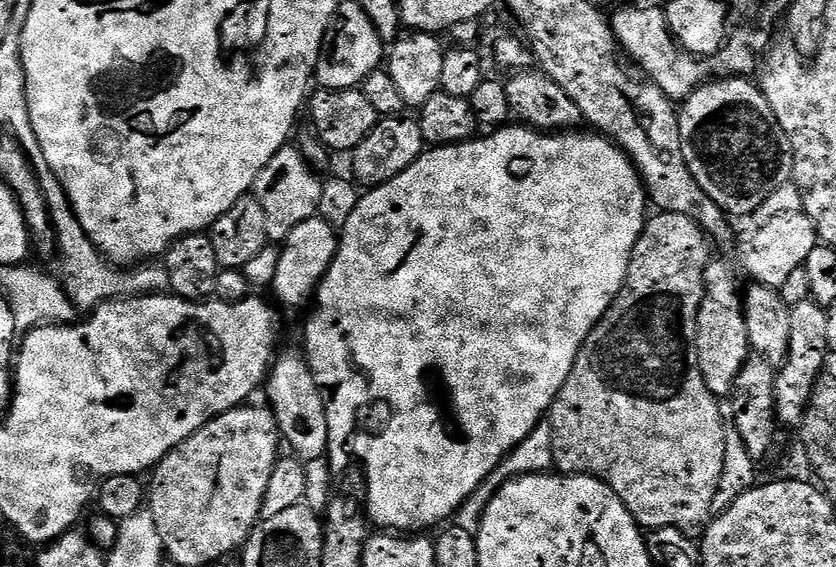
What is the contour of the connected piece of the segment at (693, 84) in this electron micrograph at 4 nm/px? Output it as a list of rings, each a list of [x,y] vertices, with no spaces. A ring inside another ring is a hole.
[[[660,6],[620,8],[616,12],[616,17],[614,15],[611,17],[610,23],[612,33],[616,36],[616,43],[622,49],[623,55],[674,102],[683,102],[691,92],[703,88],[713,78],[747,77],[752,74],[748,72],[754,70],[756,72],[762,53],[769,47],[766,33],[740,32],[736,37],[733,35],[713,56],[701,58],[676,43],[672,32],[668,29],[664,8]],[[756,59],[758,59],[757,64]]]

